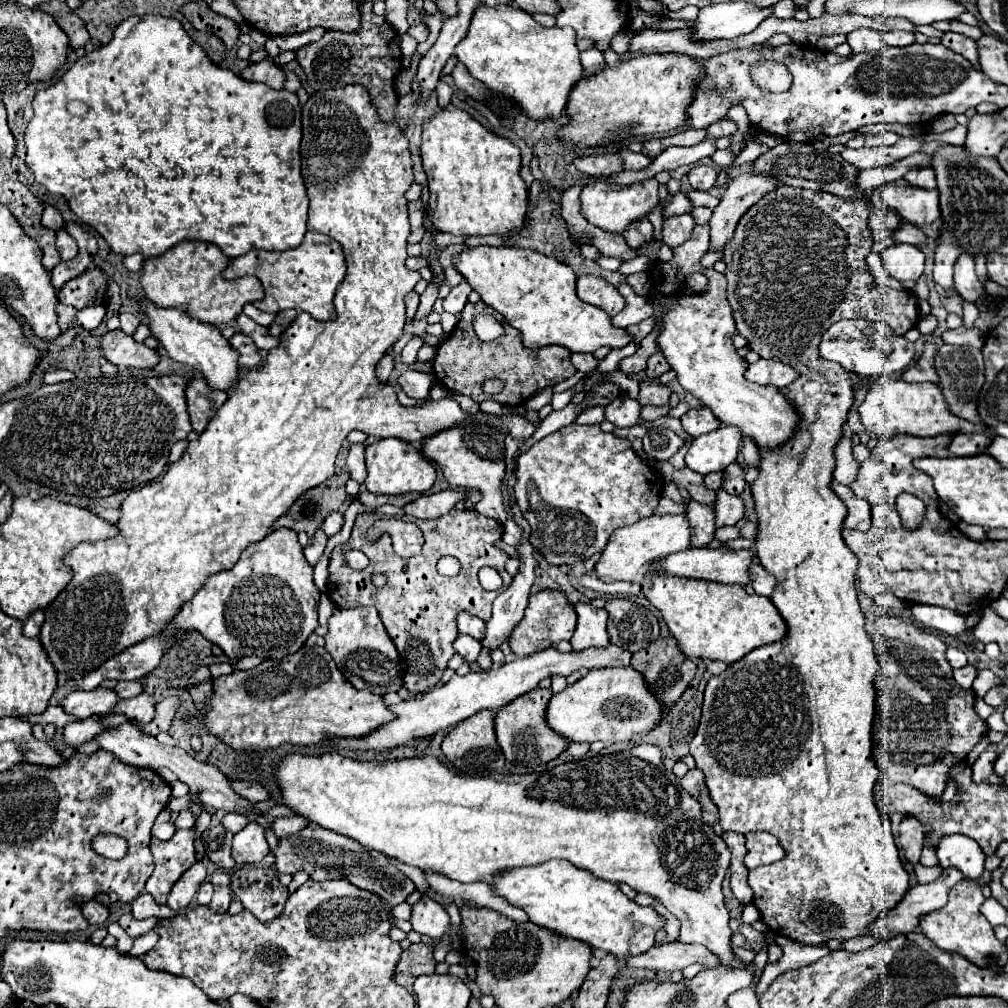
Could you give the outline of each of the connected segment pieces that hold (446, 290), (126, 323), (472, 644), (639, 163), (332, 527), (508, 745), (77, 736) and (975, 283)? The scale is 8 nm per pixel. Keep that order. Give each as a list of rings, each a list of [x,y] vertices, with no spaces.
[[[446,268],[444,270],[444,282],[440,286],[440,298],[446,298],[454,286],[462,282],[462,274],[456,268]]]
[[[120,314],[118,316],[120,318],[120,322],[122,322],[122,330],[126,332],[126,334],[134,334],[136,332],[136,328],[138,328],[138,324],[140,324],[140,320],[138,320],[138,316],[134,316],[134,314]]]
[[[460,634],[454,642],[454,650],[468,662],[468,664],[474,664],[478,654],[480,654],[480,642],[466,636],[466,634]]]
[[[622,148],[620,154],[622,154],[626,170],[642,170],[642,168],[646,168],[646,166],[652,164],[650,156],[646,156],[646,154],[634,154],[628,148]]]
[[[332,512],[332,514],[324,520],[322,530],[324,530],[326,536],[330,538],[330,536],[334,536],[336,532],[342,530],[342,524],[344,524],[344,516],[342,516],[342,512]]]
[[[534,688],[496,714],[496,736],[508,762],[520,766],[540,766],[558,758],[570,746],[570,740],[564,740],[564,736],[556,736],[556,732],[552,732],[552,728],[548,728],[548,722],[544,720],[552,694],[554,692],[548,688]]]
[[[102,714],[100,716],[92,716],[88,720],[76,720],[76,722],[70,722],[64,730],[62,730],[62,740],[72,746],[72,748],[78,748],[82,742],[88,742],[92,738],[96,738],[100,732],[106,732],[108,726],[104,726],[100,722]]]
[[[960,256],[954,266],[954,285],[958,295],[966,302],[976,302],[985,293],[976,272],[974,256]]]

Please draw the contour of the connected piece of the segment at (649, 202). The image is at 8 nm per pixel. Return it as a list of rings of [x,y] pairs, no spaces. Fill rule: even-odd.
[[[656,178],[652,180],[644,180],[644,182],[638,182],[638,184],[630,184],[630,186],[624,186],[624,188],[618,188],[618,190],[610,190],[606,192],[604,188],[598,188],[598,182],[592,180],[588,182],[582,192],[580,192],[580,212],[582,216],[602,228],[602,230],[608,230],[608,232],[624,232],[634,220],[642,218],[642,216],[648,216],[656,206],[658,206],[658,182]]]

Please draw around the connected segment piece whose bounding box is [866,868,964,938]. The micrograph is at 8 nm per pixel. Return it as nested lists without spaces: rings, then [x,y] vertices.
[[[942,870],[942,876],[930,884],[912,886],[904,900],[896,908],[890,908],[880,916],[866,934],[876,938],[888,938],[888,934],[910,934],[918,928],[918,916],[934,912],[948,902],[948,892],[962,880],[960,870]]]

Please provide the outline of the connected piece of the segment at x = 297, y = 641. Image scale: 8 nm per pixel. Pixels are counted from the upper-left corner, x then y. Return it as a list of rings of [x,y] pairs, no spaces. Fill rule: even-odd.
[[[278,528],[278,530],[270,532],[264,540],[250,544],[240,554],[240,558],[232,566],[232,570],[224,570],[224,572],[216,572],[216,574],[208,576],[204,586],[192,596],[192,600],[188,600],[180,608],[180,612],[174,616],[174,620],[168,624],[168,628],[162,632],[162,636],[146,638],[146,640],[130,646],[128,650],[116,654],[112,660],[108,660],[108,664],[102,664],[100,668],[96,668],[96,672],[88,672],[88,676],[84,676],[82,688],[92,690],[102,680],[138,680],[138,678],[150,674],[160,664],[170,636],[178,630],[190,630],[190,628],[200,632],[212,644],[220,646],[222,652],[230,660],[240,660],[246,656],[258,656],[264,660],[282,660],[284,656],[298,652],[304,646],[304,642],[308,640],[308,636],[318,628],[318,612],[316,612],[318,598],[320,598],[320,592],[312,582],[312,570],[302,554],[302,546],[298,544],[296,532],[292,532],[290,528]]]

